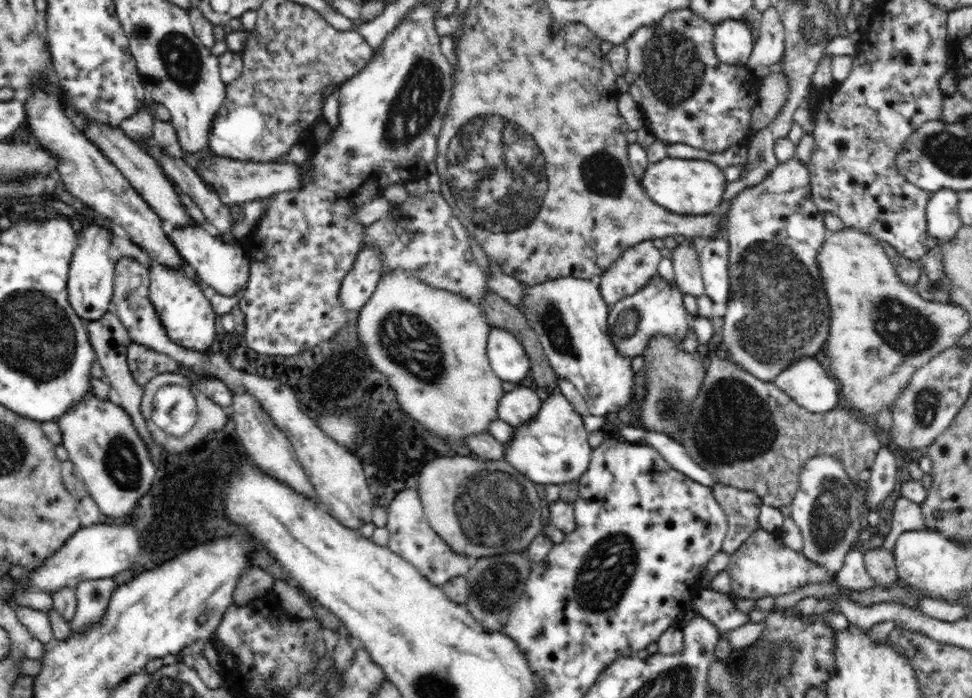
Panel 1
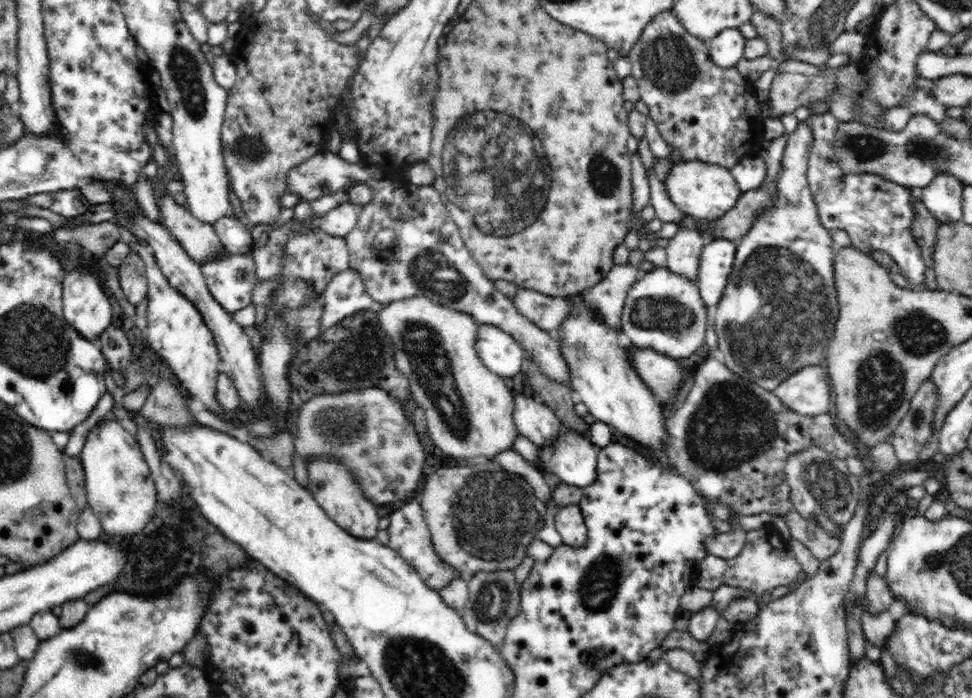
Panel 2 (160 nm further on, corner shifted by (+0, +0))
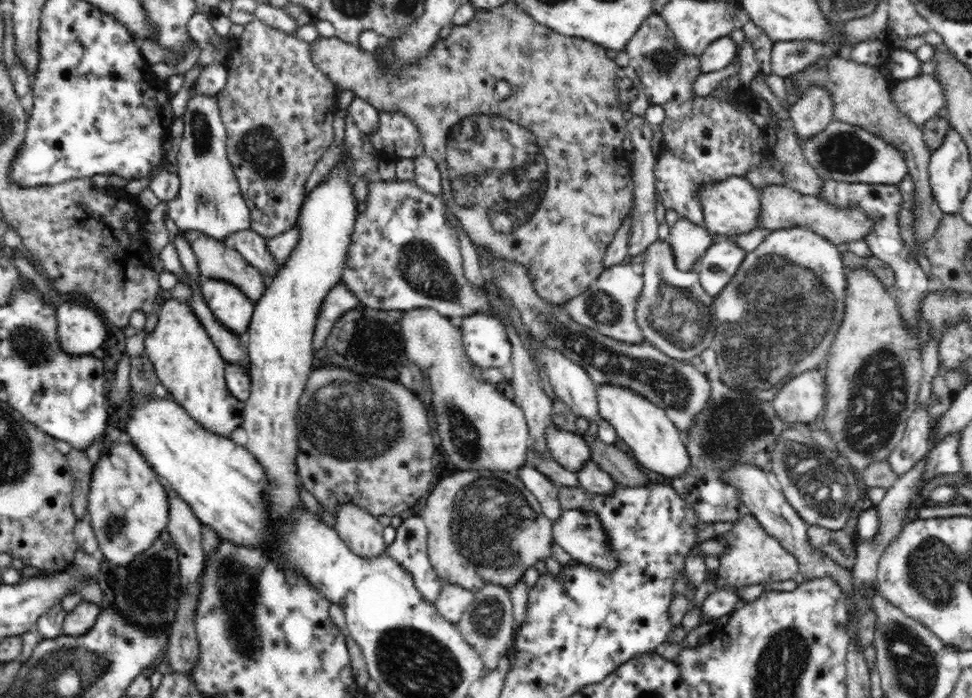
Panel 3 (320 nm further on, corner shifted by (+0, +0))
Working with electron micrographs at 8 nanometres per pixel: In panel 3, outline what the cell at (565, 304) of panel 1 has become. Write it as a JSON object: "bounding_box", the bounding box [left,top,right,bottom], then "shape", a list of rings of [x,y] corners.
{"bounding_box":[598,384,691,480],"shape":[[[600,384],[598,385],[598,413],[601,419],[608,421],[614,427],[617,436],[626,442],[634,454],[634,460],[651,475],[662,480],[678,479],[690,469],[691,461],[686,443],[680,438],[677,427],[663,408],[645,396],[636,394],[631,388],[622,388],[618,384]]]}

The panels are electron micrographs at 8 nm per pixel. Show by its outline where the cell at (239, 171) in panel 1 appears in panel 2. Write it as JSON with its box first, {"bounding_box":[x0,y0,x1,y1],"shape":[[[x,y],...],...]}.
{"bounding_box":[286,149,570,385],"shape":[[[326,149],[292,168],[286,178],[288,192],[308,201],[334,194],[358,182],[370,186],[373,196],[369,203],[360,205],[359,221],[345,236],[350,252],[349,268],[360,274],[367,293],[377,306],[397,299],[426,296],[456,312],[467,312],[479,324],[493,324],[511,334],[550,380],[569,385],[570,367],[560,351],[560,343],[521,315],[512,299],[500,293],[487,279],[464,244],[436,187],[412,183],[399,187],[381,176],[377,168],[363,161],[350,163]]]}

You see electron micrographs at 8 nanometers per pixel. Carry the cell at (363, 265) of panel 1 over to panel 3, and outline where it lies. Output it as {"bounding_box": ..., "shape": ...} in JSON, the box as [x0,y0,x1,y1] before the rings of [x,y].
{"bounding_box":[313,282,362,352],"shape":[[[341,282],[336,284],[325,296],[324,302],[320,307],[316,326],[313,334],[313,352],[318,352],[326,343],[336,321],[346,312],[362,304],[361,300]]]}

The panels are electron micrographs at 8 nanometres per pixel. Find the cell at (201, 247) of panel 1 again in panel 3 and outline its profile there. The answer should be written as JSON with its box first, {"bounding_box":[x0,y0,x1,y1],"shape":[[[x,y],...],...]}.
{"bounding_box":[200,278,255,336],"shape":[[[202,278],[200,287],[205,303],[220,324],[238,336],[247,332],[255,303],[227,280]]]}

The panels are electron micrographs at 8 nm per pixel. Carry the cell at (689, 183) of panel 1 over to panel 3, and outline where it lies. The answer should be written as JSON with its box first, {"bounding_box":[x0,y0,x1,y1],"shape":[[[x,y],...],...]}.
{"bounding_box":[698,176,760,236],"shape":[[[730,176],[720,182],[704,184],[698,190],[698,199],[704,215],[703,223],[712,234],[719,236],[740,236],[748,234],[758,228],[758,216],[760,216],[760,192],[741,176]]]}

